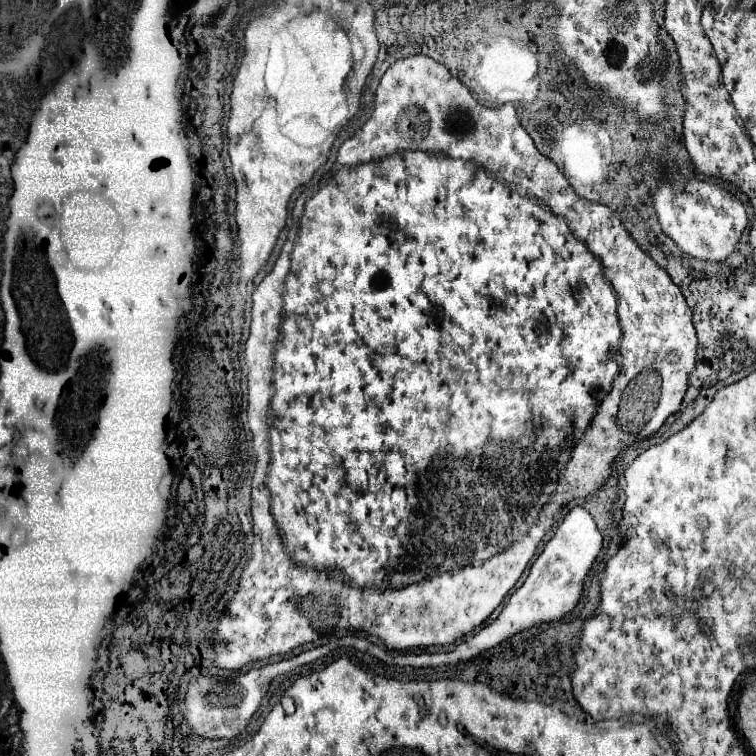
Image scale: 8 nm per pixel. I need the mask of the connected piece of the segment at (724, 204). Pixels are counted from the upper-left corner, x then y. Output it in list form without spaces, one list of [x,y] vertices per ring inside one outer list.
[[[696,179],[694,197],[688,191],[688,197],[690,197],[688,203],[672,205],[676,195],[682,195],[682,193],[662,193],[662,191],[654,193],[654,209],[656,209],[662,231],[680,247],[682,253],[694,259],[714,261],[714,263],[728,259],[736,251],[738,241],[748,225],[748,213],[744,203],[728,189],[720,185],[704,183],[700,179]]]

